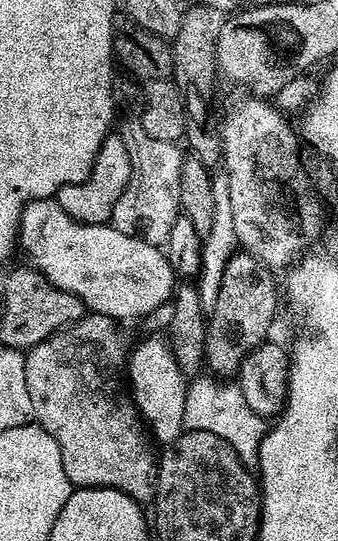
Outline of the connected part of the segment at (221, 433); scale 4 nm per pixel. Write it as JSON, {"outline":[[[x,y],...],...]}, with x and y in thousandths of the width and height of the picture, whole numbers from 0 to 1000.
{"outline":[[[589,689],[559,702],[544,752],[544,791],[639,800],[639,808],[669,811],[675,823],[686,823],[725,863],[760,865],[775,806],[793,795],[790,776],[757,765],[734,750],[734,741],[722,741],[722,726],[710,726],[701,706],[660,704],[630,691],[609,691]]]}

